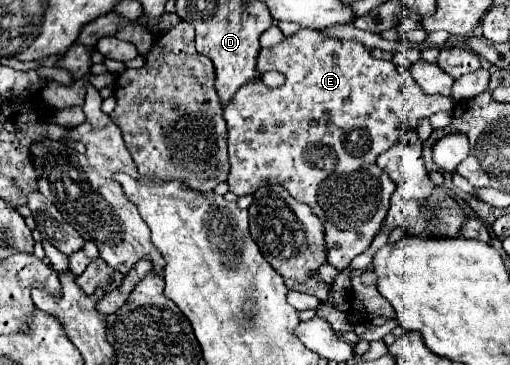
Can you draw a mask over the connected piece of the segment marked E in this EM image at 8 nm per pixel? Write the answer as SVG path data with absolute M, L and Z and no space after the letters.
M298 30L294 36L284 38L282 44L276 44L272 48L262 48L260 56L258 56L258 68L264 72L268 70L276 70L282 72L286 76L286 84L280 88L268 88L262 82L252 82L252 84L244 84L244 88L240 88L240 92L236 92L234 100L230 100L228 108L224 108L224 120L228 124L228 158L230 158L230 174L228 174L228 186L230 192L234 192L236 196L244 196L244 194L252 194L256 192L256 188L264 186L266 182L270 184L282 184L296 200L308 204L312 208L312 212L322 220L324 224L324 232L326 232L326 244L328 244L328 262L340 272L346 270L352 262L352 258L356 258L358 254L366 252L374 240L374 236L380 232L384 218L388 214L390 208L390 198L394 194L394 182L390 180L388 174L384 174L378 166L376 166L376 158L388 150L392 144L396 144L396 140L400 140L404 136L406 130L416 128L420 118L428 118L434 112L450 112L454 108L454 98L452 96L440 96L440 94L426 94L416 80L410 74L400 72L394 62L386 62L386 60L376 60L372 58L370 50L366 50L362 44L358 42L346 42L346 40L338 40L338 38L326 38L324 34L320 34L318 30Z

